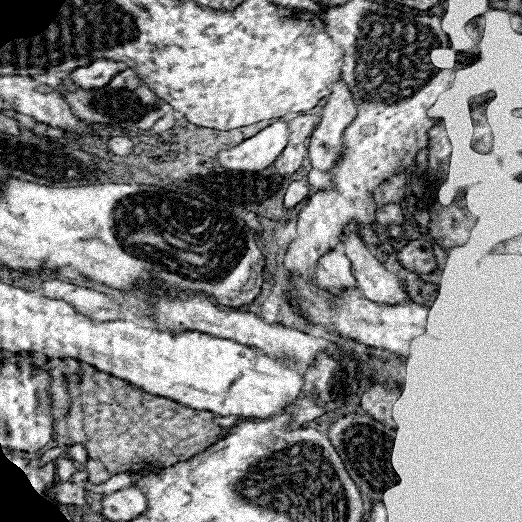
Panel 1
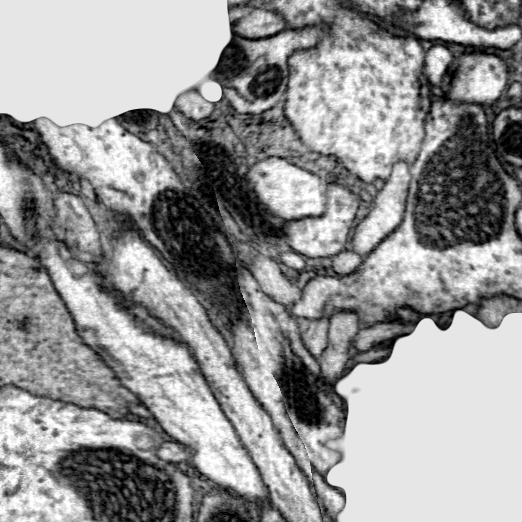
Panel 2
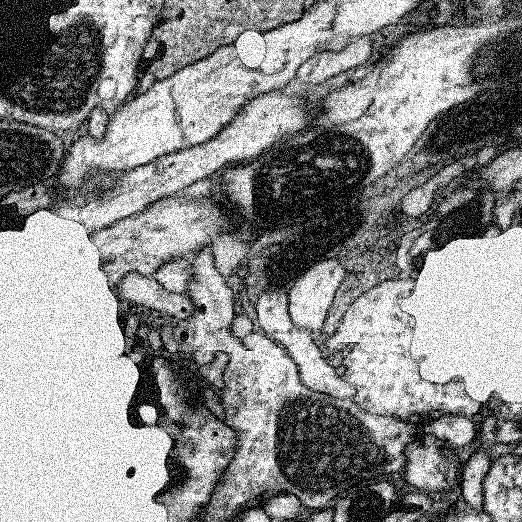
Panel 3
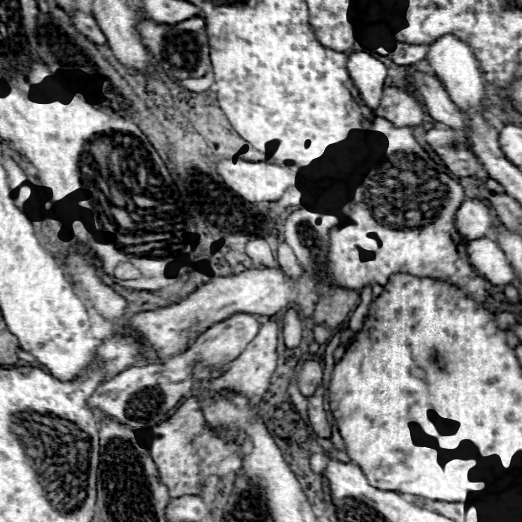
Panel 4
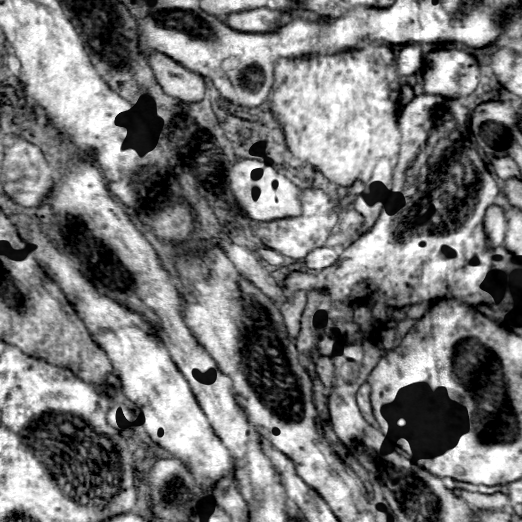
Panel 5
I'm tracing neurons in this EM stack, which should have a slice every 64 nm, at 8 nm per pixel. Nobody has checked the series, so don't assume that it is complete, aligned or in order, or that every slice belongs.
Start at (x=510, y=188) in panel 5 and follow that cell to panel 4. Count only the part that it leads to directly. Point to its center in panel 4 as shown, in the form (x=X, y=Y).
(x=515, y=245)

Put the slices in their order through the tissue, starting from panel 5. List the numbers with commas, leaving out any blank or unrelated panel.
5, 2, 3, 1, 4

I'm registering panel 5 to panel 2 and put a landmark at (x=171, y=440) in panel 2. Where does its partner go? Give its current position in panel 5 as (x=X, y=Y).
(x=127, y=401)

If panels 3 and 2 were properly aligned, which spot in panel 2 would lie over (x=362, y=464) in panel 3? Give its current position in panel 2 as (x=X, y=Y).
(x=472, y=151)

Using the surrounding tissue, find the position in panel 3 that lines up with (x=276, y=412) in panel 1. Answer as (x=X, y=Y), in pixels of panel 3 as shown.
(x=122, y=114)

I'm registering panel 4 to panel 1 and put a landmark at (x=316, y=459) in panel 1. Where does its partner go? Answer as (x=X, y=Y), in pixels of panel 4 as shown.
(x=80, y=445)

